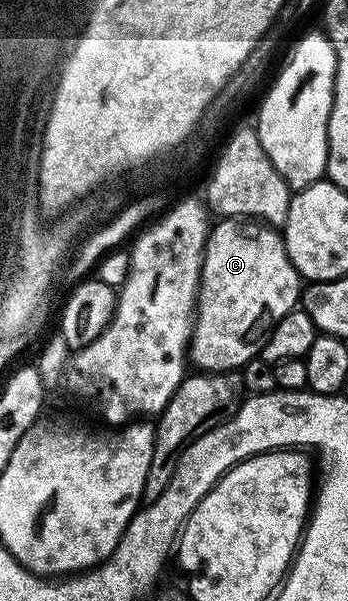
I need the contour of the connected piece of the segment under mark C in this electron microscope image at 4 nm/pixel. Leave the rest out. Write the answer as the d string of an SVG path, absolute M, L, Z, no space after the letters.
M255 219L216 220L207 235L207 246L203 252L195 327L191 331L190 364L196 370L209 373L242 370L245 363L260 356L263 342L275 322L285 319L285 315L296 309L300 301L301 278L289 259L283 234L278 228Z

